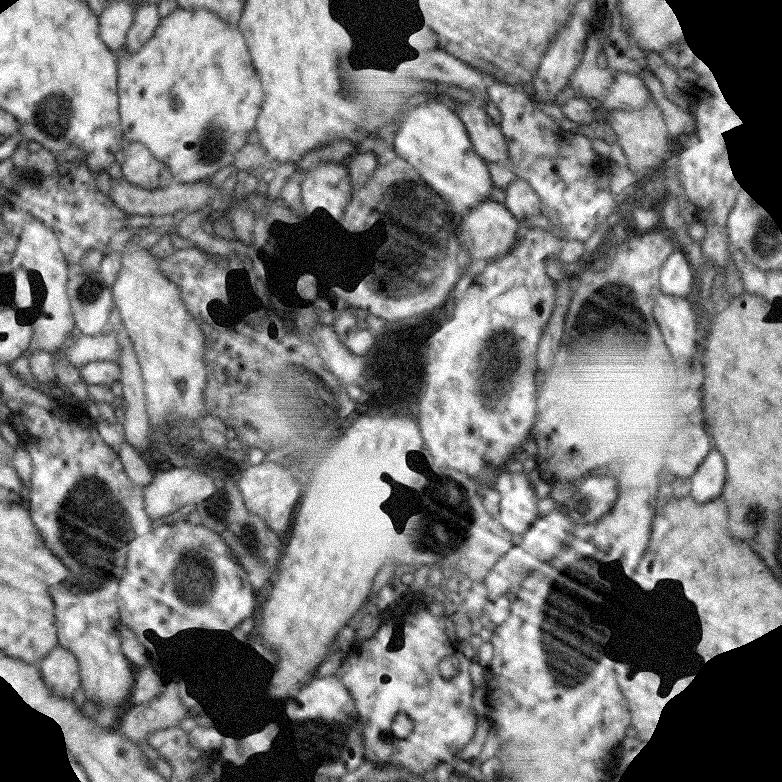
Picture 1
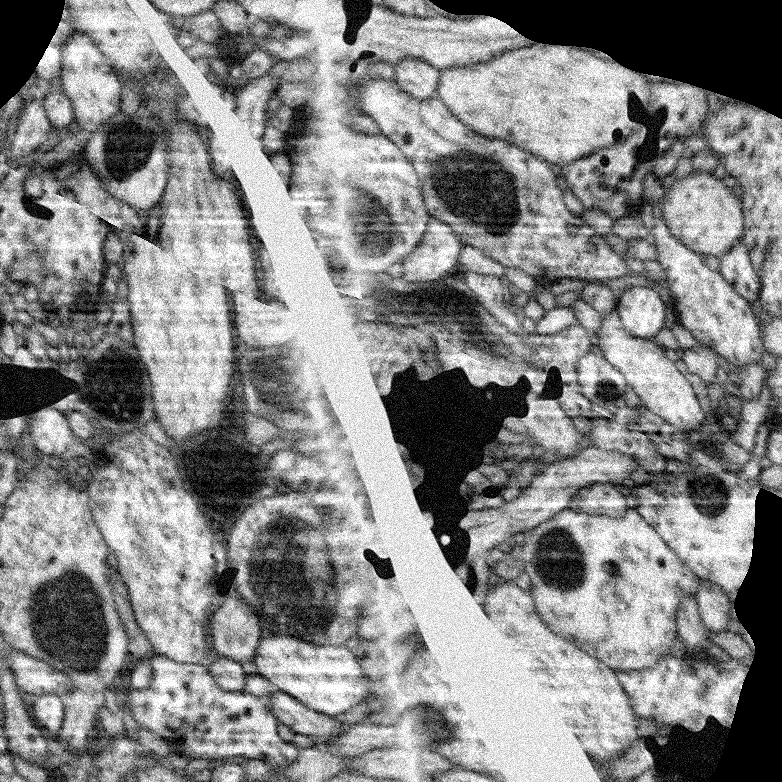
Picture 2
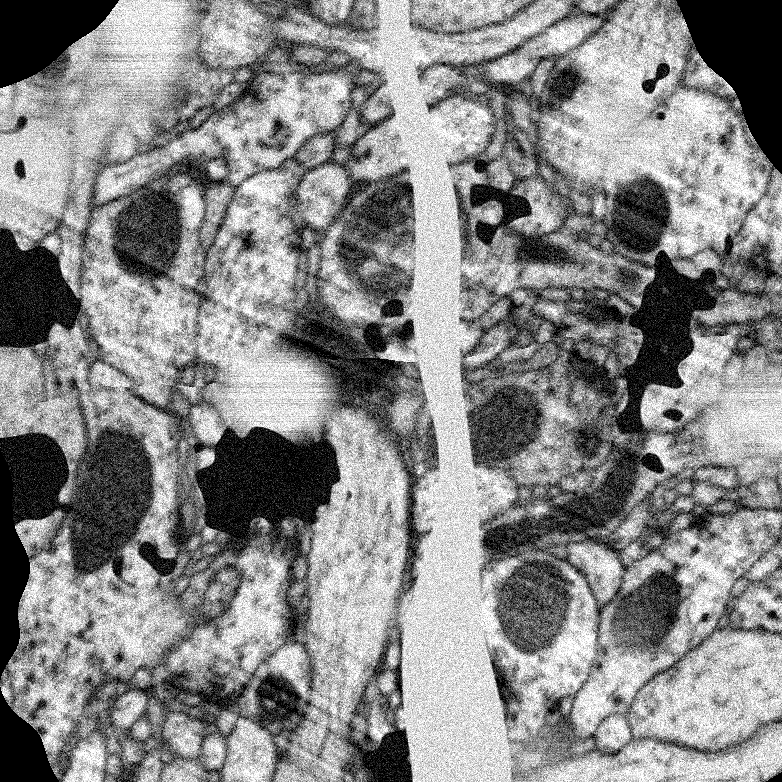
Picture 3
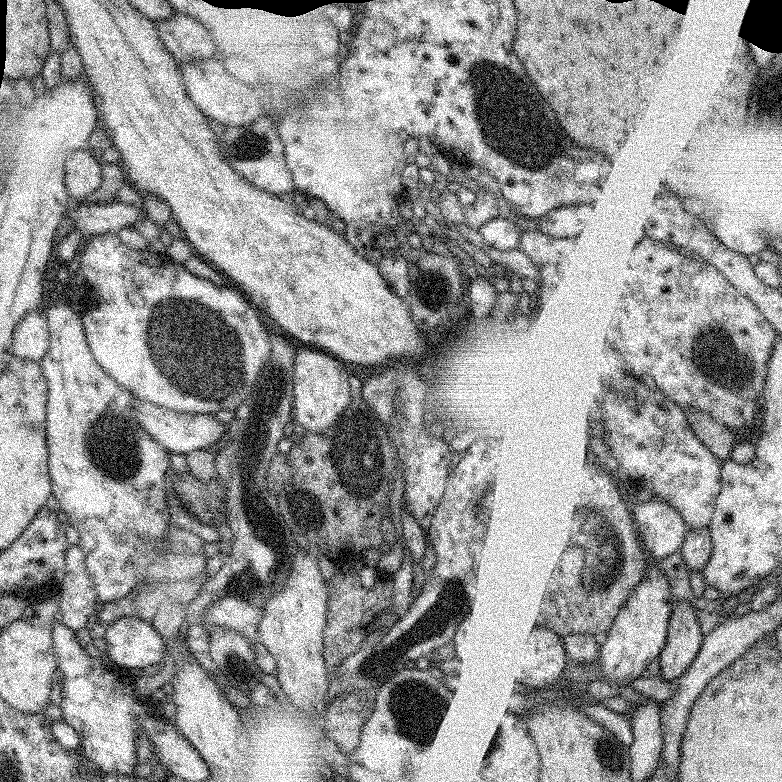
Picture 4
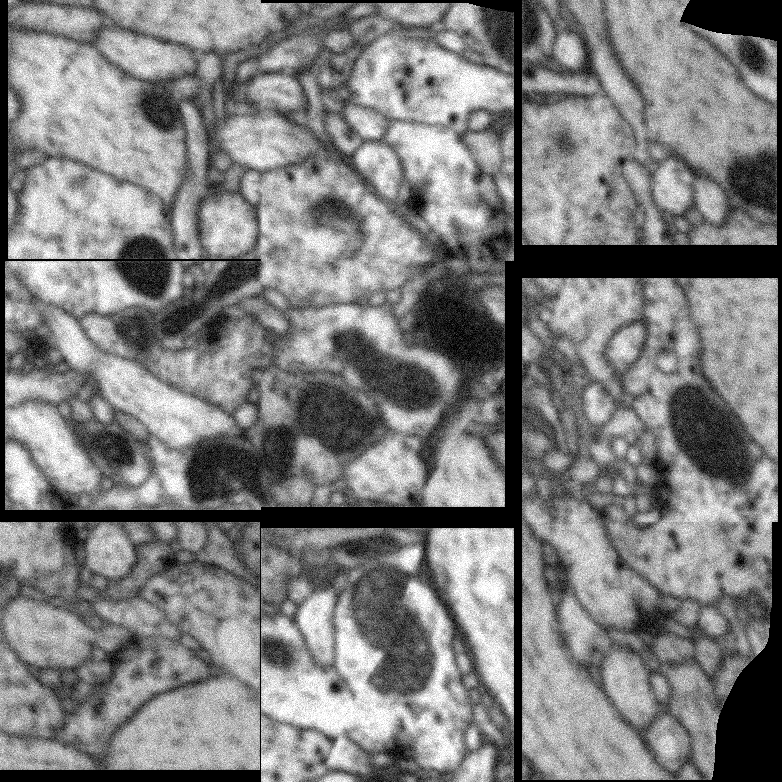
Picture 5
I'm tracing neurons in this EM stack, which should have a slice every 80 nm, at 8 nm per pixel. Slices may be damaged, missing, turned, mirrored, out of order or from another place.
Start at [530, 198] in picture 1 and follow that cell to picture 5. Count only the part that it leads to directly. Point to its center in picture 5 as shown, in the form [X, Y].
[370, 124]

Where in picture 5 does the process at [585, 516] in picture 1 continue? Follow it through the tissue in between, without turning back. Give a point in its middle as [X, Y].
[627, 343]

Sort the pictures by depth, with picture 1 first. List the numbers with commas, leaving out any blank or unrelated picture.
1, 2, 3, 4, 5

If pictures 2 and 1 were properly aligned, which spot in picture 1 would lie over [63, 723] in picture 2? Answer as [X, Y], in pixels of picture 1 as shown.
[667, 257]

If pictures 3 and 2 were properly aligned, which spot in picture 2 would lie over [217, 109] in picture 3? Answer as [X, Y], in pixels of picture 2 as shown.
[147, 733]

